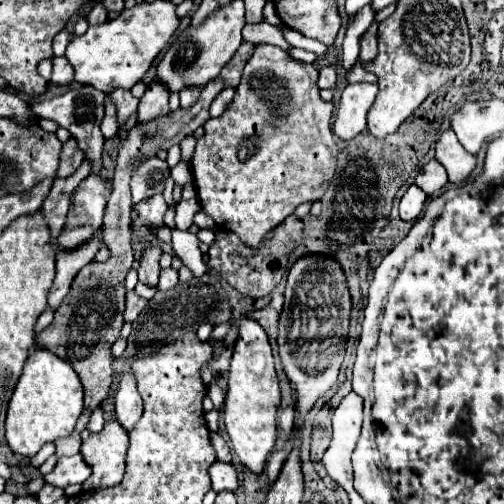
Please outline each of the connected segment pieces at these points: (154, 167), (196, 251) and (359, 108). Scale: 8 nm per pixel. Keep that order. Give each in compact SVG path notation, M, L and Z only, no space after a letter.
M150 157L150 159L142 161L132 171L132 179L130 179L134 203L140 203L142 199L162 193L168 175L170 175L170 169L168 169L166 161L160 161L158 157Z
M180 229L172 231L172 249L184 261L184 265L194 273L194 277L202 277L206 273L206 263L202 259L202 251L198 245L200 241L196 235Z
M350 83L340 99L334 133L340 139L352 139L366 129L366 115L378 93L376 83Z

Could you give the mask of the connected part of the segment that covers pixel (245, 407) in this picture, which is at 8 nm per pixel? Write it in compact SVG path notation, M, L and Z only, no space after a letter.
M240 319L240 337L234 347L228 399L224 403L224 423L240 463L260 475L266 459L276 445L276 413L280 407L280 385L274 369L274 357L264 329L254 319Z

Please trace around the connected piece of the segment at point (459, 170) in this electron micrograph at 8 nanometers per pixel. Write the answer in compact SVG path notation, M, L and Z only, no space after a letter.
M452 129L440 135L436 143L436 159L448 171L450 183L462 183L476 167L476 157L464 151L464 147L460 147L460 141L456 139L456 133Z

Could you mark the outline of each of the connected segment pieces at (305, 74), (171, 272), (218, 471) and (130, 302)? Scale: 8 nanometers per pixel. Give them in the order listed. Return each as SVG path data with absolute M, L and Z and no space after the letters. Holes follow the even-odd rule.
M260 43L254 55L244 67L242 85L244 93L234 93L230 107L218 119L204 123L204 137L198 139L194 157L190 161L200 207L206 215L214 217L218 227L236 233L244 245L256 249L262 237L280 225L300 203L316 201L328 189L336 169L338 147L332 139L330 119L334 105L320 99L316 85L318 69L294 61L286 51L276 45ZM278 89L286 89L284 97L278 97Z
M162 269L160 271L160 283L158 283L158 289L160 291L168 291L168 289L172 289L174 285L178 283L178 271L176 269Z
M216 461L210 467L210 477L212 477L212 489L216 493L220 493L220 491L238 491L238 473L230 463Z
M134 291L126 293L126 313L124 313L124 319L130 321L130 323L134 323L136 317L140 315L140 311L146 307L146 303L148 301L142 299L142 297L138 297Z

